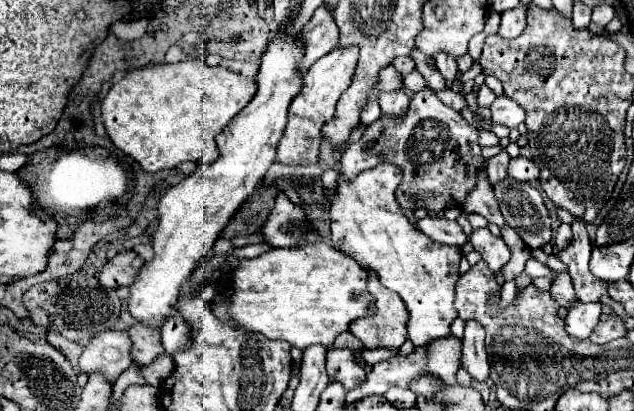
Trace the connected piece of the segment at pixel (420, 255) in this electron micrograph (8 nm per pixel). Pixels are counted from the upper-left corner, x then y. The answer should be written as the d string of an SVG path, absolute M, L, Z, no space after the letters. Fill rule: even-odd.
M390 163L364 170L352 183L340 179L330 207L332 245L352 257L362 269L376 273L386 289L402 297L410 313L408 339L414 349L424 349L432 341L452 335L450 325L458 317L454 309L454 287L460 277L458 263L462 253L458 247L432 241L408 221L394 199L400 181L400 168Z

